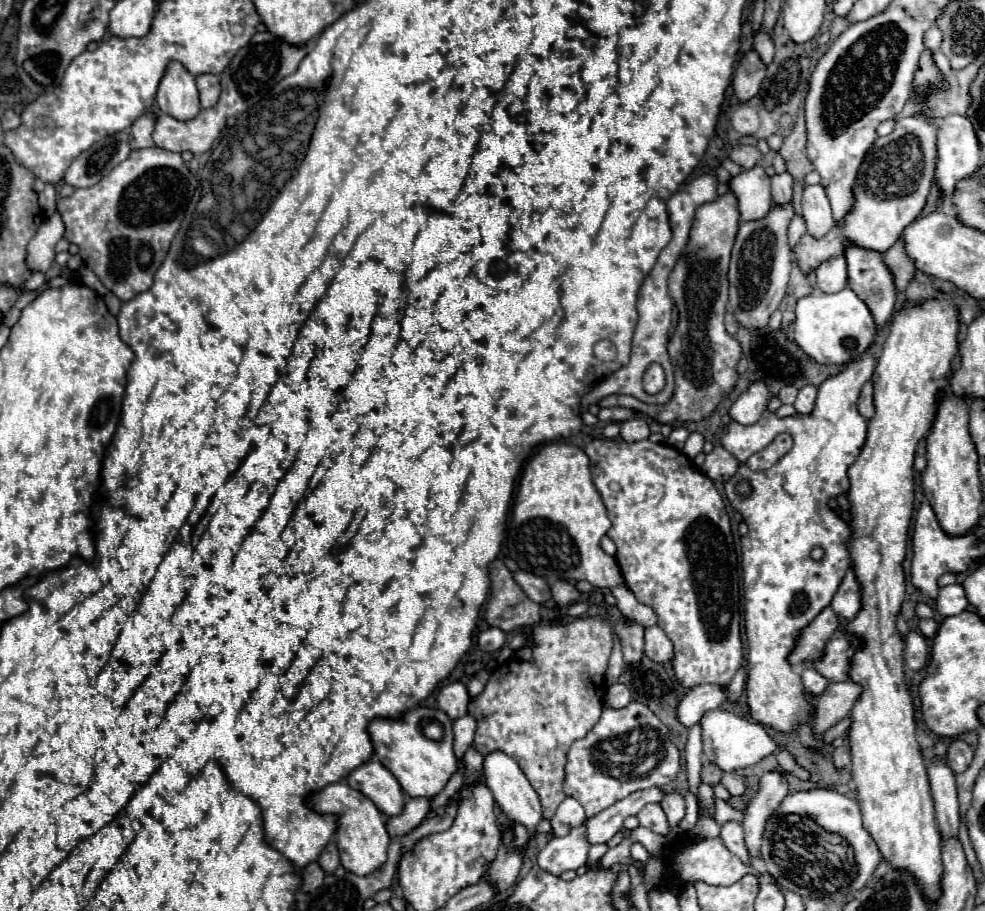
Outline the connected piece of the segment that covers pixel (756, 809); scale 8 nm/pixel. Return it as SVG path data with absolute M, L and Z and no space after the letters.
M766 772L760 778L758 792L750 800L742 820L744 842L752 858L760 858L760 844L762 844L766 822L780 806L780 802L786 798L786 794L788 794L788 784L786 784L786 778L780 776L780 772Z

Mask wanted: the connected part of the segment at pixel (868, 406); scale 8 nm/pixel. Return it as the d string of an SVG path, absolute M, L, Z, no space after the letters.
M872 382L864 384L864 388L860 392L860 400L858 400L858 410L866 420L870 420L874 416L876 410L874 410L874 402L872 402Z

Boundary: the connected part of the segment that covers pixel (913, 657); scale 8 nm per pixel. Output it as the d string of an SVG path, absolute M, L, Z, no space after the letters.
M908 632L904 660L906 660L906 666L910 670L914 670L914 672L926 668L926 664L928 664L928 644L926 644L926 640L924 640L922 634Z

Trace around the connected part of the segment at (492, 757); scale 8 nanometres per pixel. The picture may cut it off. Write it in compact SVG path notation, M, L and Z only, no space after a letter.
M494 750L494 752L484 756L484 780L486 780L486 786L492 790L494 800L502 808L502 812L512 822L522 822L528 828L528 832L534 834L536 824L542 820L542 808L540 808L540 802L538 802L534 788L526 780L520 766L510 756L506 756L502 750Z

